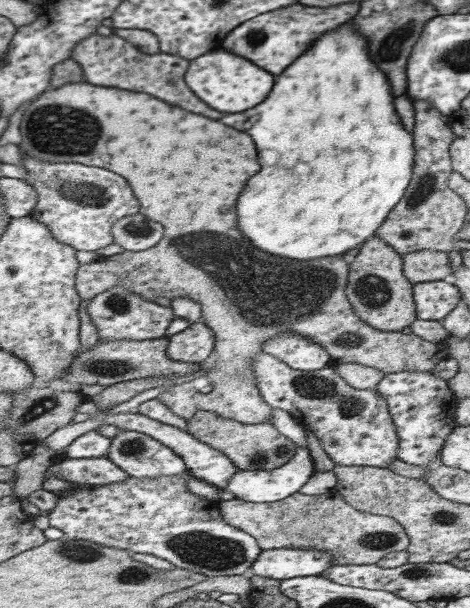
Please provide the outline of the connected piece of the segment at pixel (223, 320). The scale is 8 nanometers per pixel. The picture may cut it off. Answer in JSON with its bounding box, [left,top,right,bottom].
[18,84,448,424]

